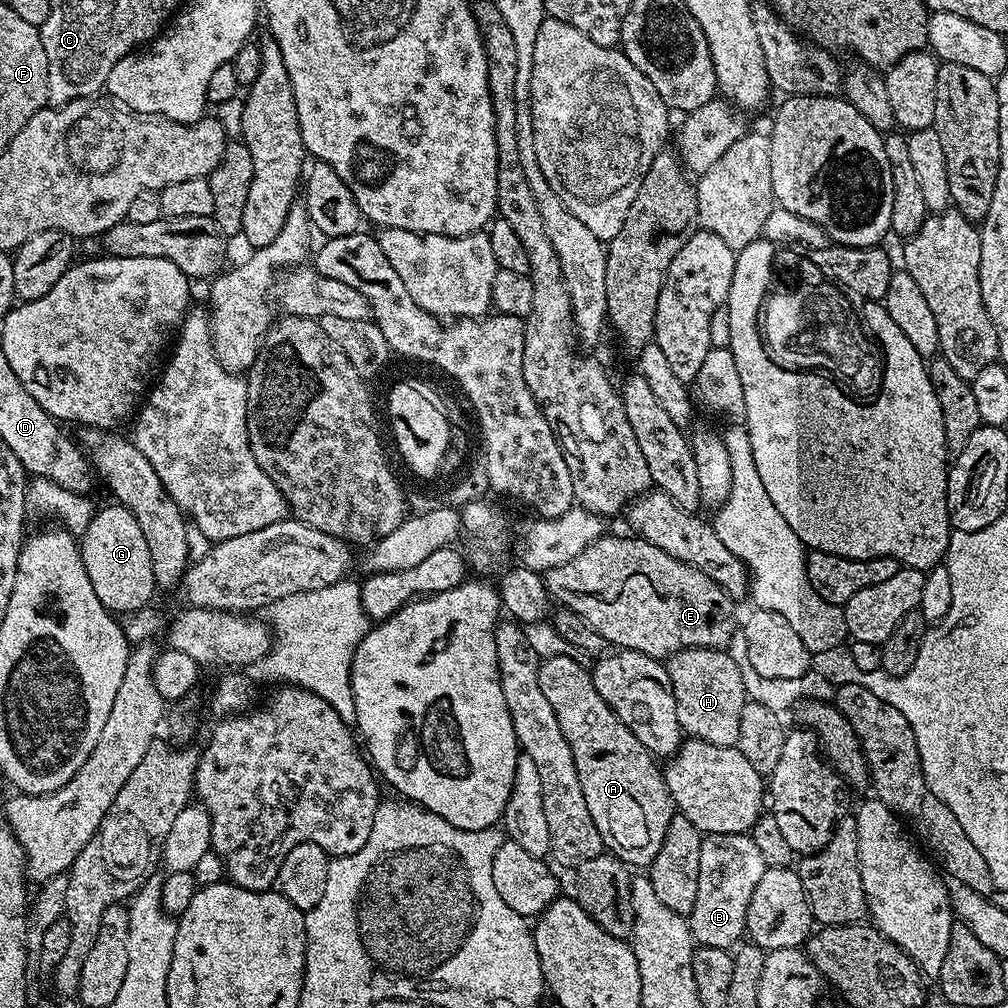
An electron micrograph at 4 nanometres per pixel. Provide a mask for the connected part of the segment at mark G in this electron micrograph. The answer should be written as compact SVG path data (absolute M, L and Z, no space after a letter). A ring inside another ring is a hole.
M109 502L104 509L93 511L92 521L86 526L78 540L82 562L86 566L86 574L90 574L90 586L94 586L94 594L98 594L98 602L113 614L136 612L153 603L152 595L158 592L154 578L154 566L150 566L150 549L146 546L146 537L142 534L142 526L138 526L138 518L130 514L120 504Z

